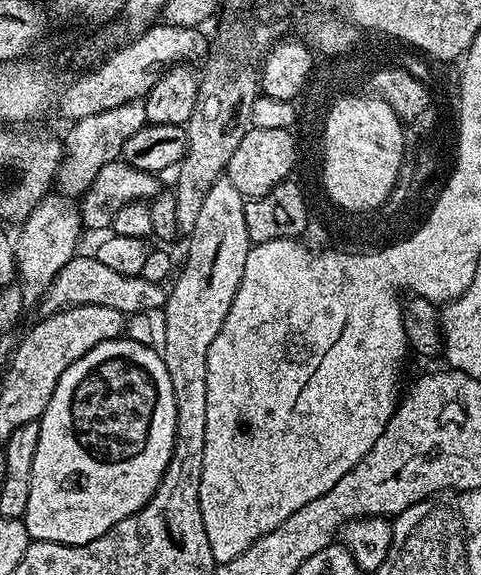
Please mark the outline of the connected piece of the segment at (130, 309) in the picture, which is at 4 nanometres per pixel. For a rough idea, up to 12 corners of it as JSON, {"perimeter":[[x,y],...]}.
{"perimeter":[[77,254],[39,302],[122,314],[162,309],[166,289]]}

